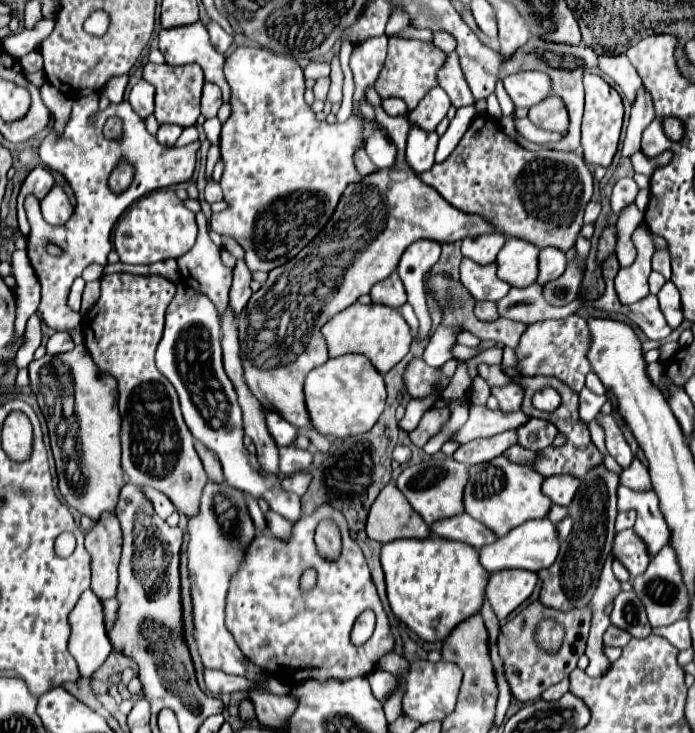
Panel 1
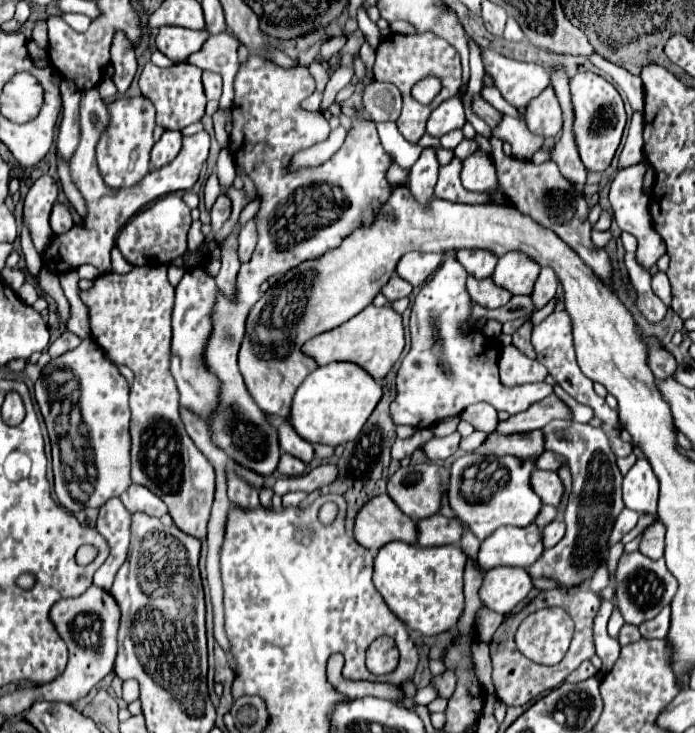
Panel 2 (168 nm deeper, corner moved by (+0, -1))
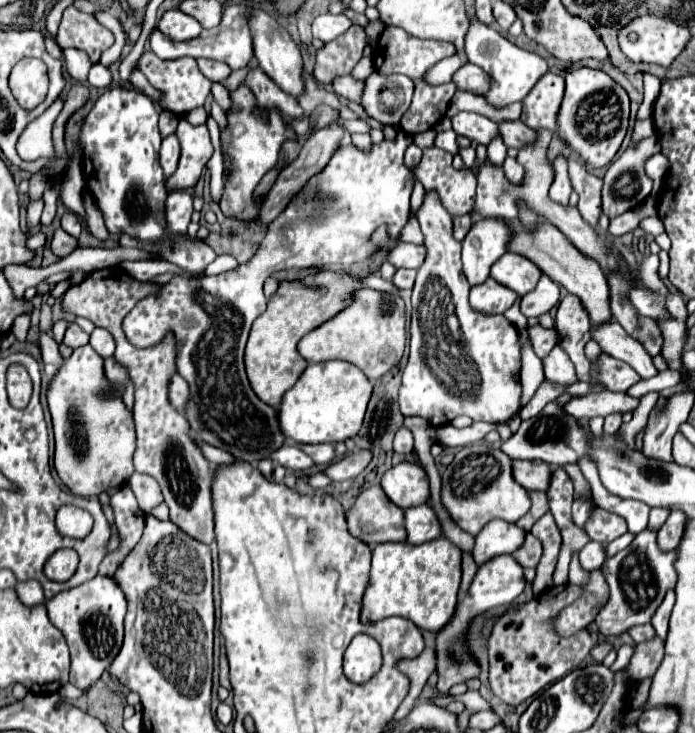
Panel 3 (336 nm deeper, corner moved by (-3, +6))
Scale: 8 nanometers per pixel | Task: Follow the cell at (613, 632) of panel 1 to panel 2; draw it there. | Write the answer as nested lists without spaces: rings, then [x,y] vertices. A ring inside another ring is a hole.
[[[623,625],[619,631],[619,637],[617,637],[617,641],[621,645],[629,645],[631,641],[639,641],[639,639],[641,639],[641,633],[635,625]]]

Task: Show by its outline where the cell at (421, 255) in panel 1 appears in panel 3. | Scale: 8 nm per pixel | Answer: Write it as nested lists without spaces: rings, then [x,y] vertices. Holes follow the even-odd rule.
[[[400,240],[386,254],[386,260],[396,268],[418,268],[418,266],[422,266],[424,258],[426,258],[424,246],[406,244],[406,242],[400,242]]]

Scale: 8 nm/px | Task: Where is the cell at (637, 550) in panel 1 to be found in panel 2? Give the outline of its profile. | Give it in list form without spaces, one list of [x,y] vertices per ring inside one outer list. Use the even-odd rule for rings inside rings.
[[[657,521],[657,523],[649,525],[647,529],[643,529],[639,551],[649,559],[661,559],[663,547],[665,547],[663,539],[665,539],[665,529],[663,529],[663,523]]]

